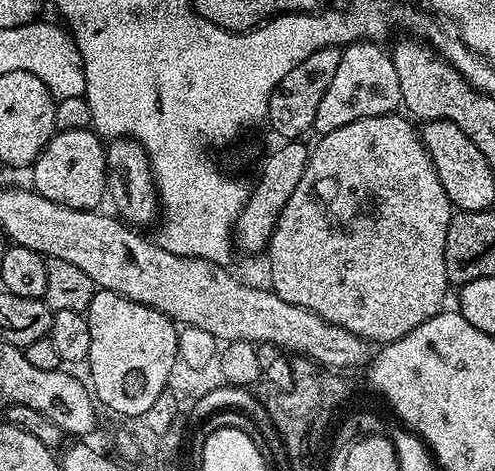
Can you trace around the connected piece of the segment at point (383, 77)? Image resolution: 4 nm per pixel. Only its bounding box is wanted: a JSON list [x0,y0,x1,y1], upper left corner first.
[313,41,402,136]

